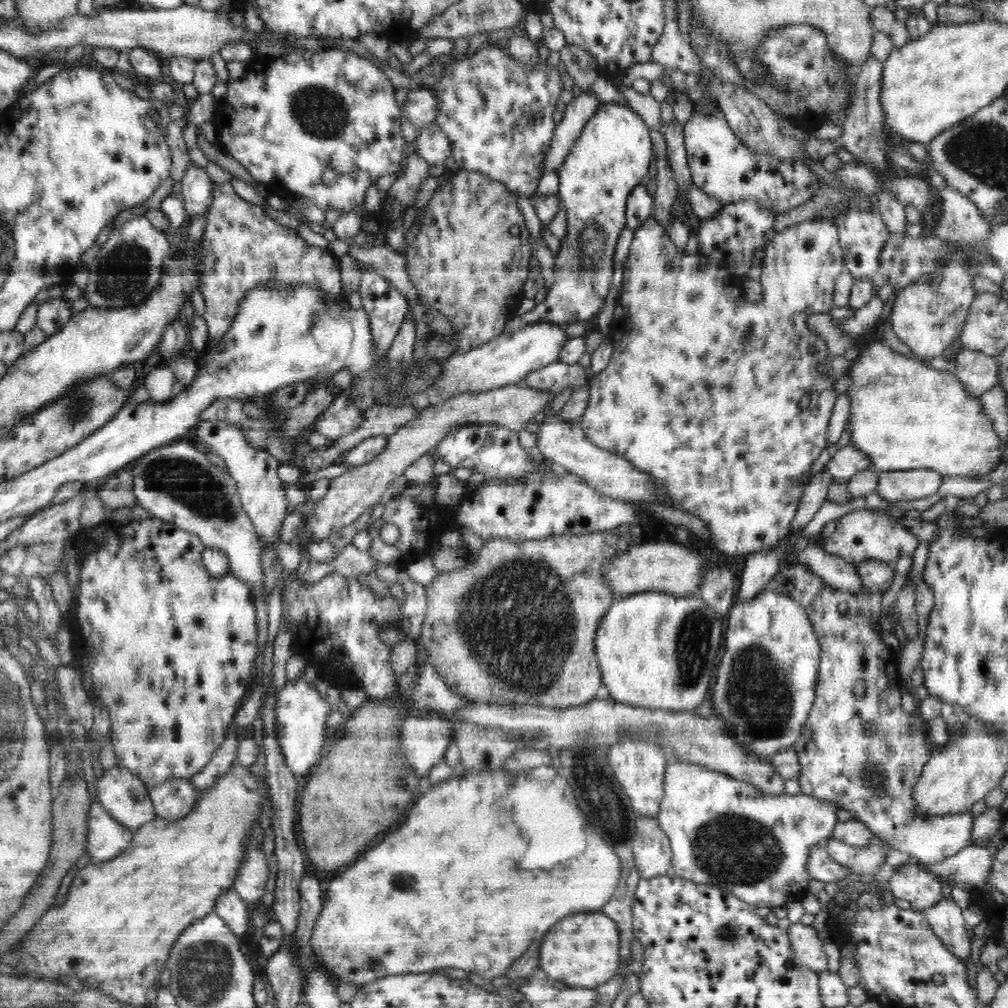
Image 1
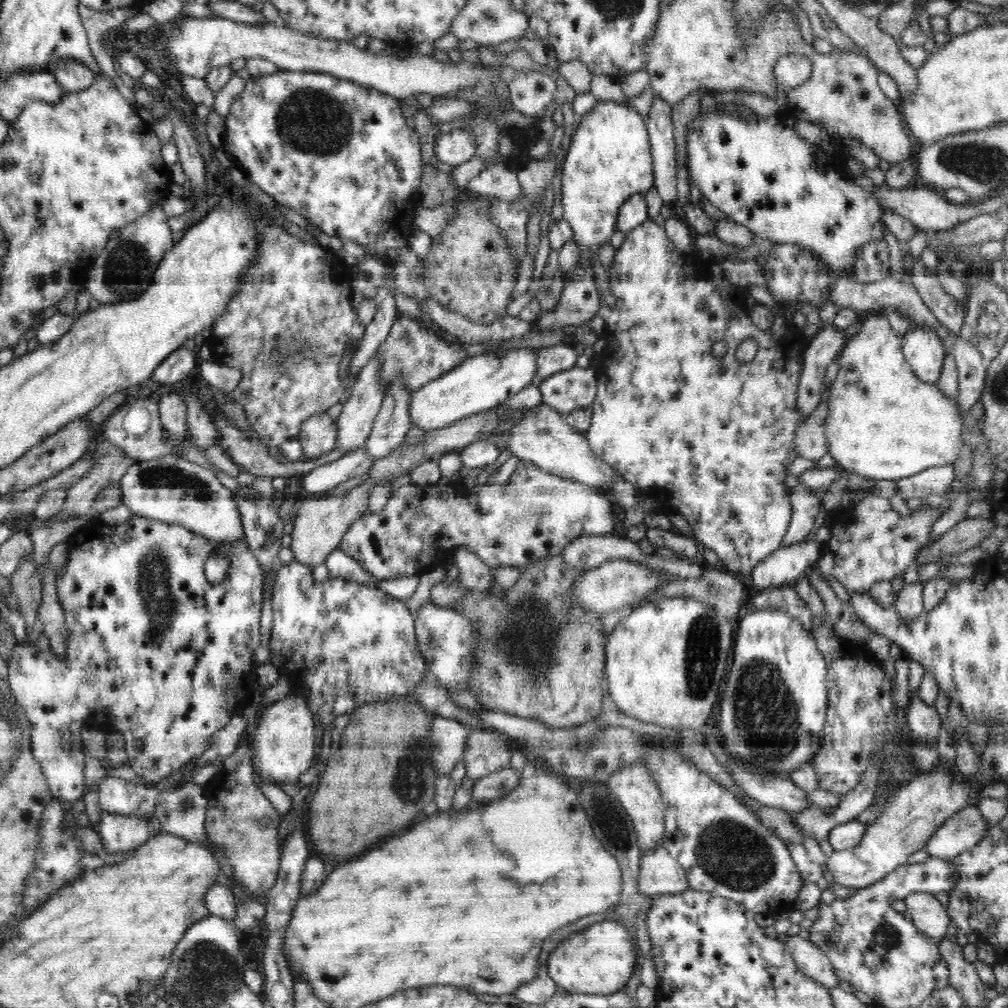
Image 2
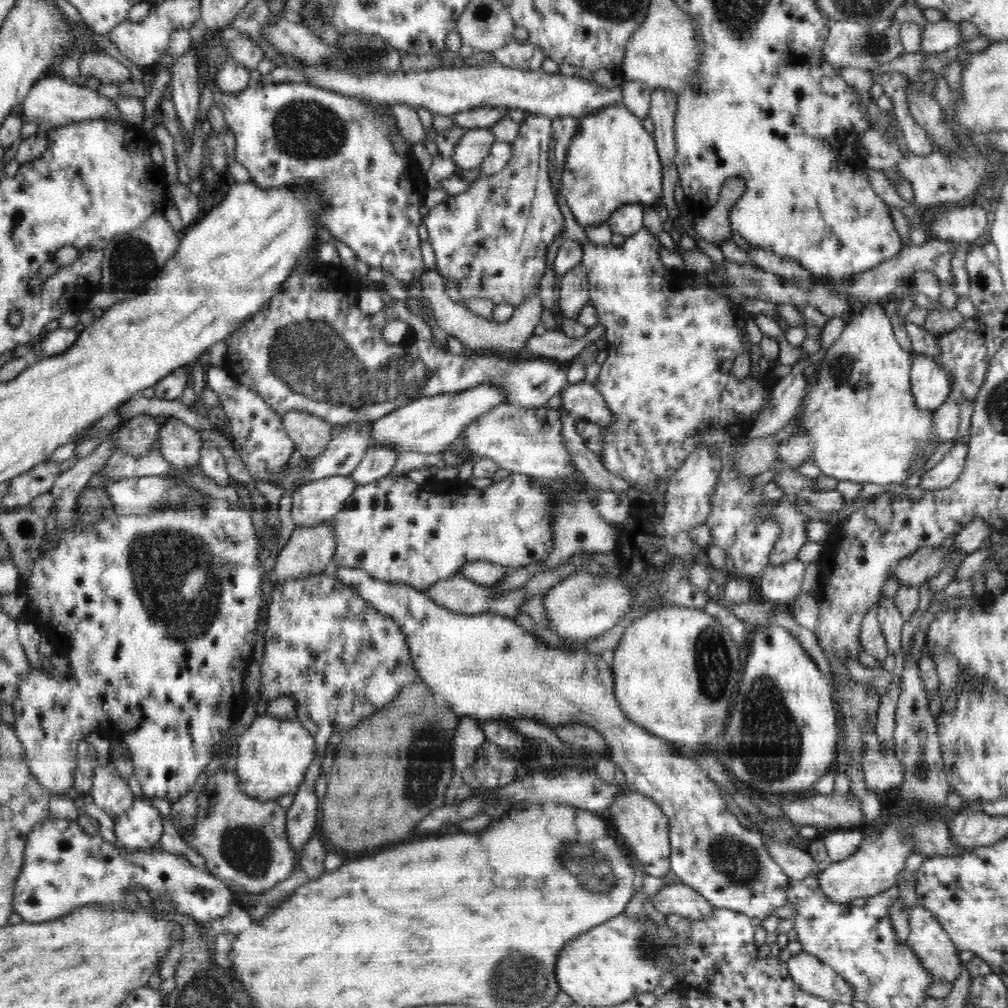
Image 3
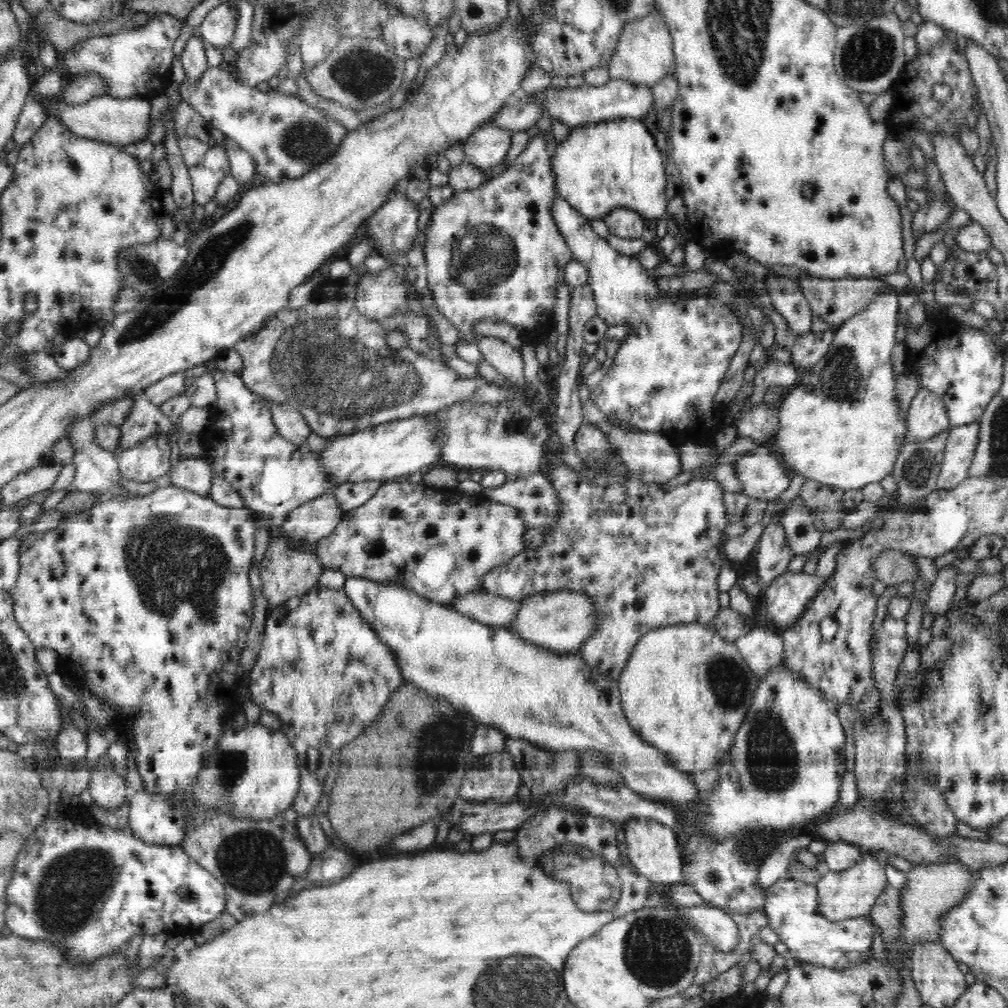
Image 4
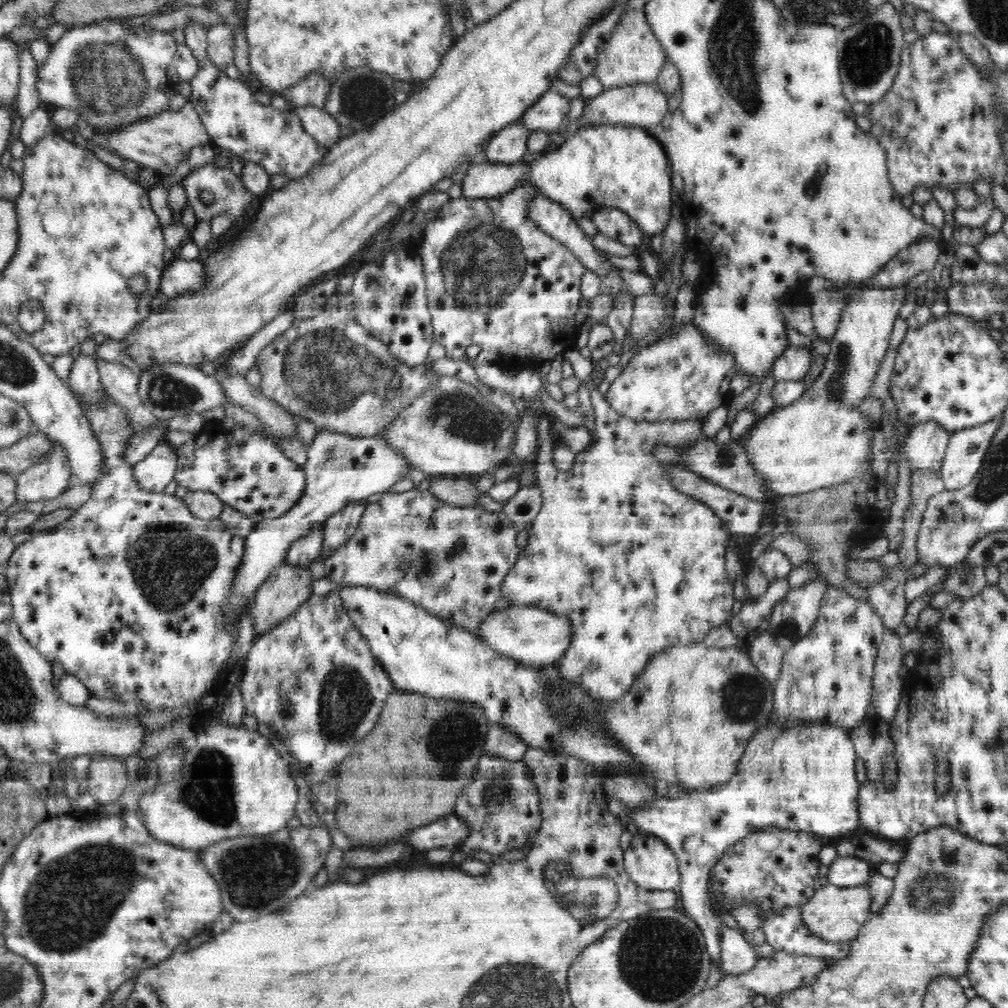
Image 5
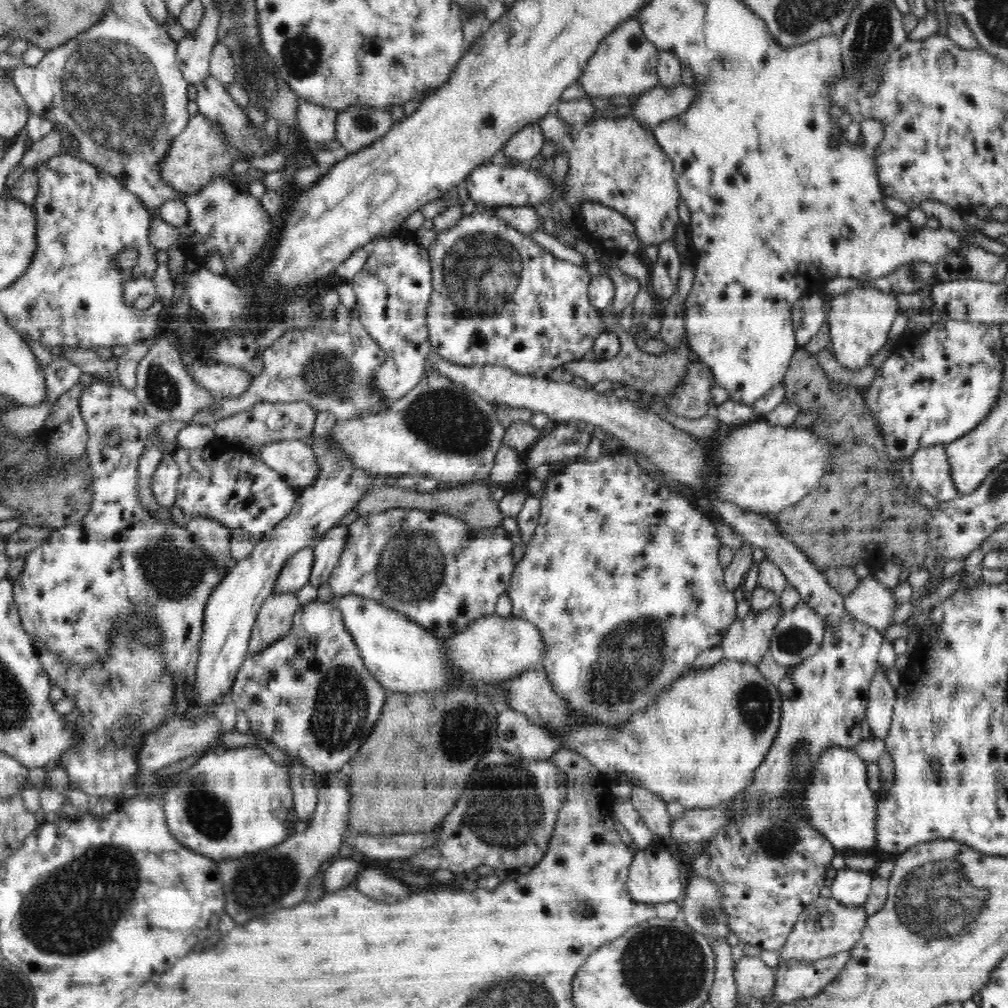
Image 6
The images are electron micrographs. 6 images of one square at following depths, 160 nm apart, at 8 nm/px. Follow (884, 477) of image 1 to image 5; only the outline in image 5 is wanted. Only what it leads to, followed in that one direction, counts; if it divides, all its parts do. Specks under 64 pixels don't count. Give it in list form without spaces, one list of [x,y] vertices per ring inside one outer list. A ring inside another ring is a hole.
[[[1000,418],[952,432],[941,464],[945,490],[958,490],[976,477],[999,429]]]

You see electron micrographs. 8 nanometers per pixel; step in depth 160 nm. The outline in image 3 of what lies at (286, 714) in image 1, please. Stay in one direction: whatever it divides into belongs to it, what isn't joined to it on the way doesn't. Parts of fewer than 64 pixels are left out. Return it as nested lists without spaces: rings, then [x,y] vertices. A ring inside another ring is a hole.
[[[268,713],[257,715],[237,742],[236,775],[240,789],[258,801],[276,801],[295,793],[315,757],[314,739],[298,717],[280,718]]]

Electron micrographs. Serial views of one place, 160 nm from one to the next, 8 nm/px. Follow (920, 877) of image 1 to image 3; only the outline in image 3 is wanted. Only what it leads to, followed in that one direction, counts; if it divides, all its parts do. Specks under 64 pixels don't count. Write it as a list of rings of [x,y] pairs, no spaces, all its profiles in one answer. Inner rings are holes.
[[[916,906],[910,908],[909,912],[911,932],[907,943],[910,949],[932,975],[933,984],[940,981],[953,984],[957,976],[961,975],[962,964],[950,936],[928,909]]]

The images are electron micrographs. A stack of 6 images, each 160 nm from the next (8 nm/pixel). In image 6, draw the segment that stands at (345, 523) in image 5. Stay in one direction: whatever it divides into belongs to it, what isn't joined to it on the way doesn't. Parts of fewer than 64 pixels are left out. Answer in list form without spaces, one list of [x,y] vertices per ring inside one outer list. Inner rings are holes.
[[[338,524],[326,531],[313,548],[314,562],[309,582],[314,587],[318,588],[322,583],[328,582],[347,544],[346,538],[348,538],[348,526]]]

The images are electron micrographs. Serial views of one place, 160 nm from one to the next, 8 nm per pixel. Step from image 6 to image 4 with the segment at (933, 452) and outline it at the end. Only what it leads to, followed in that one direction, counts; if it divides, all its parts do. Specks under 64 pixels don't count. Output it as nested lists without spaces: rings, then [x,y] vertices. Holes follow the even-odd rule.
[[[924,386],[912,398],[907,414],[908,443],[926,442],[941,430],[950,429],[950,420],[943,400]]]

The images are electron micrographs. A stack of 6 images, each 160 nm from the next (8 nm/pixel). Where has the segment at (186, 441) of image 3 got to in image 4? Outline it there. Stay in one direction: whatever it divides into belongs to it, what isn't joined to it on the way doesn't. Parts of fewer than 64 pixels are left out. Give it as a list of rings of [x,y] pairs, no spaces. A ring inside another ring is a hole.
[[[204,456],[184,458],[170,469],[171,484],[202,496],[210,495],[212,468]]]

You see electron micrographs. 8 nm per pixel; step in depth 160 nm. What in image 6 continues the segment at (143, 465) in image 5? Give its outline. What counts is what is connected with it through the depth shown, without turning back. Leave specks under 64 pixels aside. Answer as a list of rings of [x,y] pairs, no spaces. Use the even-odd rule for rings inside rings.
[[[172,454],[164,456],[152,475],[152,494],[160,506],[168,509],[174,504],[180,469]]]

